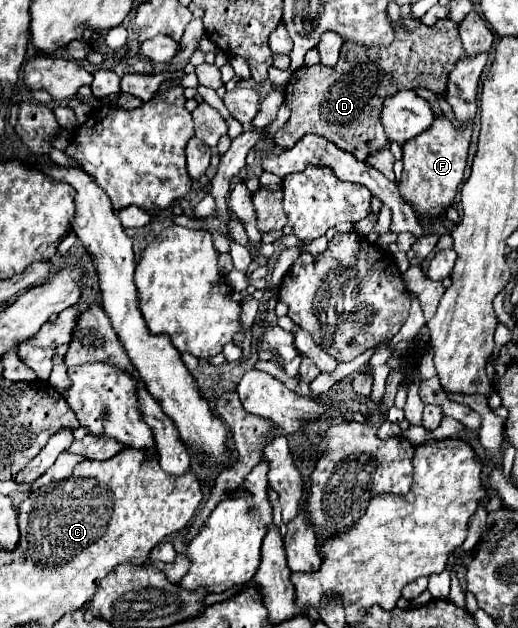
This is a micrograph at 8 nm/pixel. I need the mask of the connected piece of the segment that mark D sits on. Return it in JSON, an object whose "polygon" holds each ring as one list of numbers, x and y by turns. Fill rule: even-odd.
{"polygon":[[403,19,401,23,391,23,395,39,389,47,345,43,335,67,319,63,315,67,297,69,287,83,285,95,291,117,275,133,273,141,279,147,291,149,303,135,315,133,335,143,339,149,353,153,359,161,365,161,371,153,383,149,387,145,387,135,379,121,383,97,397,93,399,89,415,87,429,87,433,93,443,93,447,89,447,75,455,67,457,57,465,55,453,21,441,19,433,27,413,19],[401,23,407,31,401,29]]}

